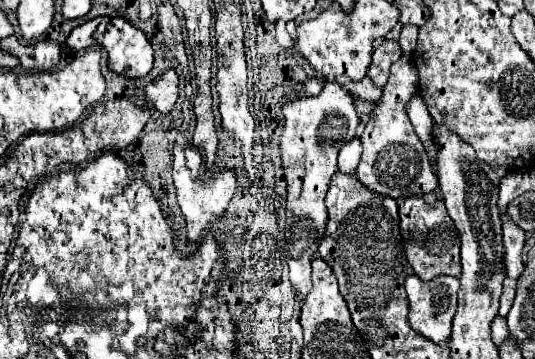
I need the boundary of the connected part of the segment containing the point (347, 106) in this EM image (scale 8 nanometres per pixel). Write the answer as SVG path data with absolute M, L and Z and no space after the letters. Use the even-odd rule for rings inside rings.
M326 81L324 89L316 97L302 97L282 105L284 113L284 129L280 135L280 157L284 179L288 183L288 203L294 205L296 211L286 211L286 253L290 265L290 281L292 287L306 295L312 289L312 257L318 251L320 239L324 237L328 211L324 205L326 191L332 175L338 171L338 151L348 143L358 125L358 115L354 111L352 95L342 89L336 81Z

